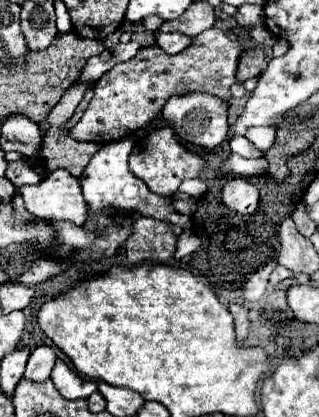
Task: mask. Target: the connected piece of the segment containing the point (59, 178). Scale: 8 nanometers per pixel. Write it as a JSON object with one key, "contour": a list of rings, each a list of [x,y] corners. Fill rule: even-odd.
{"contour":[[[64,169],[50,173],[38,185],[24,185],[20,195],[26,209],[40,219],[66,219],[82,225],[90,213],[78,179]]]}

